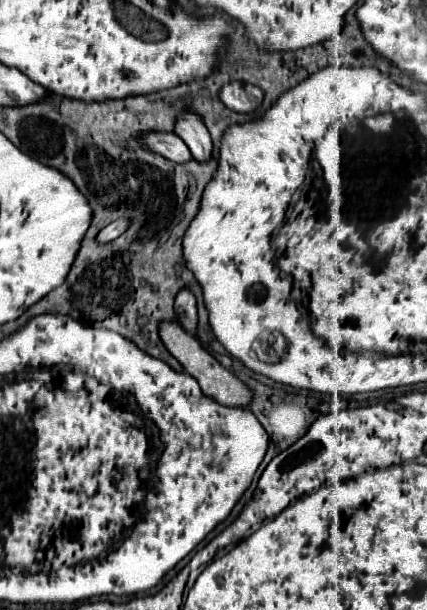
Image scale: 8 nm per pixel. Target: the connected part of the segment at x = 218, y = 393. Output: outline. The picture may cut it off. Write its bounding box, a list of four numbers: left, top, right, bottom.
[159,320,251,408]

